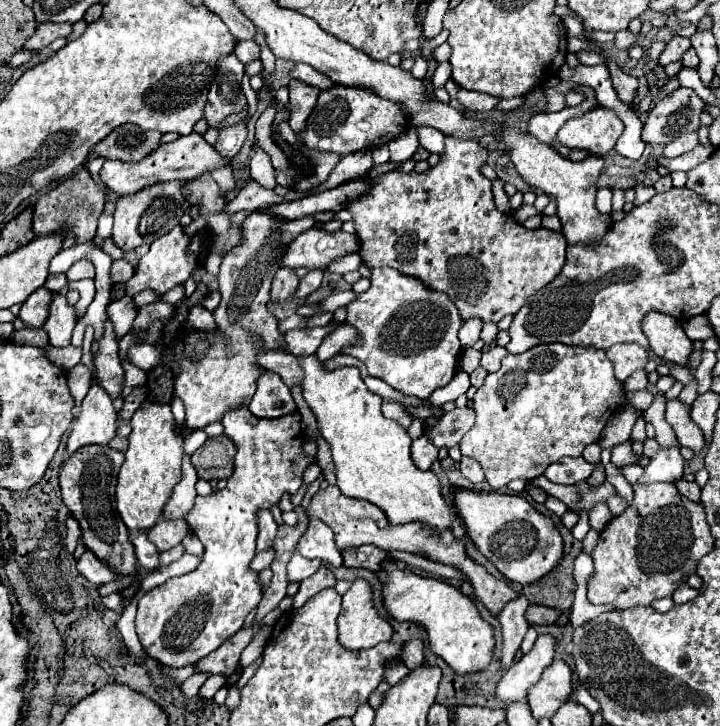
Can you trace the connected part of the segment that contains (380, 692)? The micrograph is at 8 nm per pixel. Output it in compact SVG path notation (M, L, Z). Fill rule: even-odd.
M382 681L379 686L373 691L369 697L368 703L374 710L380 706L386 692L390 689L390 687L391 686L387 682Z

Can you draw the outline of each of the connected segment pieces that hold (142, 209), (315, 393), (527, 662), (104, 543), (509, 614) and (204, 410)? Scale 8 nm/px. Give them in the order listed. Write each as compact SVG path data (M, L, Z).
M157 182L153 186L147 186L139 190L137 194L123 196L117 202L115 214L113 214L113 242L123 250L135 250L141 244L151 244L163 234L167 234L171 228L179 224L179 218L189 210L189 204L185 202L185 196L181 194L181 182Z
M315 356L299 358L299 364L305 372L303 398L317 416L323 438L331 444L341 494L379 506L391 526L419 522L433 528L435 534L449 530L453 526L453 514L441 496L437 476L413 464L407 430L381 414L381 398L367 390L359 370L345 366L325 372Z
M539 636L533 650L525 654L519 662L515 662L501 676L495 688L495 698L499 698L503 704L523 702L529 686L533 686L541 678L543 670L553 662L553 658L555 658L553 636Z
M85 446L77 450L63 466L59 474L63 502L81 526L81 540L99 560L103 560L117 576L137 576L137 558L129 532L121 522L115 506L115 484L123 464L123 452L111 446Z
M517 598L507 602L507 606L499 614L501 622L501 634L503 634L503 648L501 648L501 670L507 670L513 664L515 652L521 646L521 640L529 628L529 622L525 620L525 610L529 602L527 598Z
M251 212L245 222L243 222L243 244L231 250L231 254L225 256L221 262L219 270L219 292L221 292L221 302L213 310L215 318L215 330L207 332L207 342L209 348L199 360L191 360L181 354L179 362L179 374L175 376L175 396L183 402L185 406L185 422L189 428L205 428L211 422L219 422L227 410L247 406L255 394L255 384L257 378L263 374L263 368L257 362L257 354L261 350L281 350L285 346L283 334L277 330L277 318L267 312L267 302L269 302L269 286L275 276L275 272L281 268L281 256L287 248L287 244L301 232L309 230L315 226L315 218L299 218L299 220L281 220L273 218L263 212Z

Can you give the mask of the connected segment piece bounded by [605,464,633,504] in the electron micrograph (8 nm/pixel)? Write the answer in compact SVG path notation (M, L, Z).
M613 464L605 466L605 472L609 474L609 484L627 500L627 504L631 504L631 496L633 496L633 488L629 486L629 482L625 480L625 476L621 474L619 468L615 468Z

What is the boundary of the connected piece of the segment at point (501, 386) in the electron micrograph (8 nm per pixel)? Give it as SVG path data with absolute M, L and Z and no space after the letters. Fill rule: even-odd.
M565 344L535 346L523 354L505 356L501 368L485 378L473 398L477 422L463 436L459 448L463 456L475 458L483 466L485 480L493 488L501 488L515 478L537 478L551 462L565 456L581 456L585 446L599 440L599 434L613 412L623 406L627 406L623 384L613 376L611 360L603 350Z

